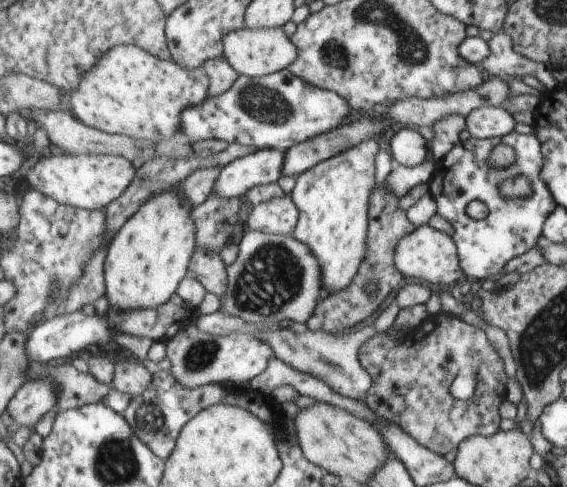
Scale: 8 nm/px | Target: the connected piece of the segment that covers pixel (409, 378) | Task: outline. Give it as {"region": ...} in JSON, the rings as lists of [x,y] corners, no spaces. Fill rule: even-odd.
{"region":[[[446,312],[428,316],[396,343],[386,332],[378,332],[362,344],[358,360],[372,379],[364,400],[368,408],[390,422],[396,420],[408,436],[432,452],[445,455],[460,448],[468,437],[499,432],[500,403],[509,392],[504,361],[483,329],[467,324],[458,316]],[[463,371],[476,376],[476,392],[464,401],[454,398],[450,390],[452,381]],[[391,394],[404,398],[404,410],[396,417],[388,408]]]}

